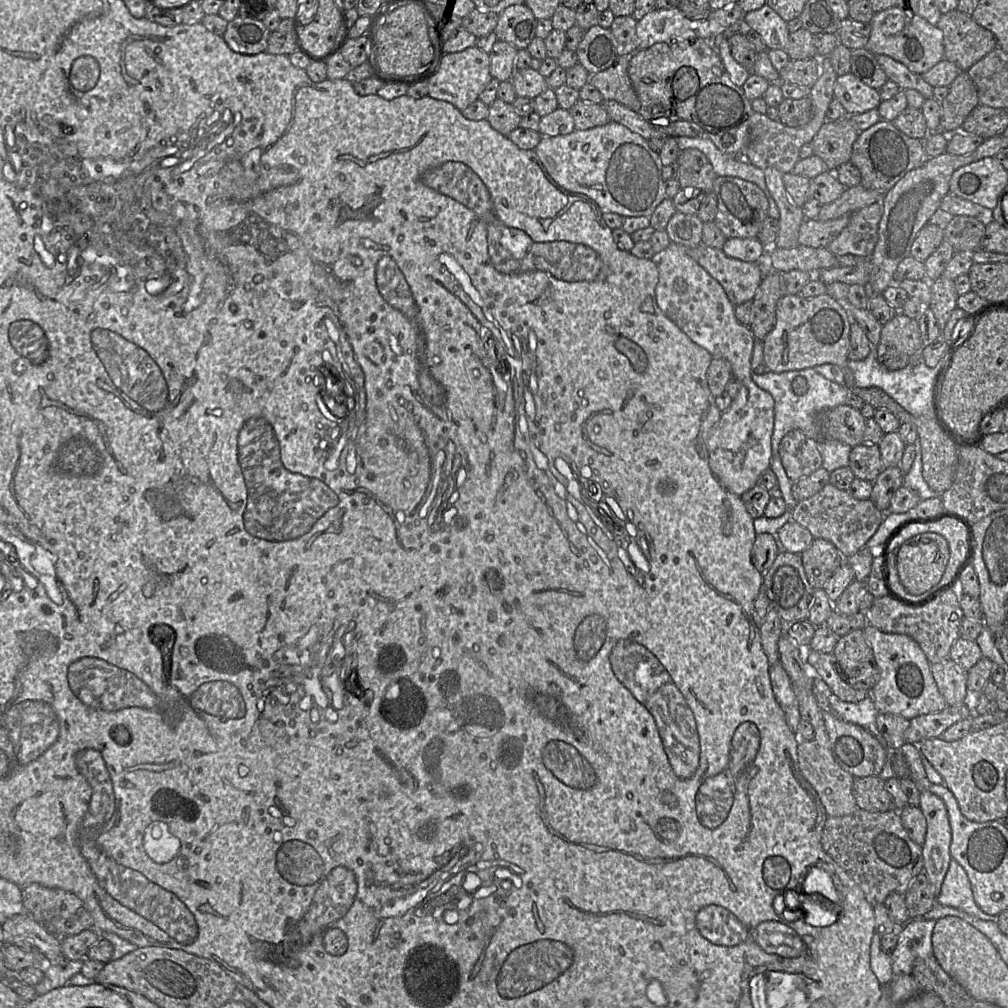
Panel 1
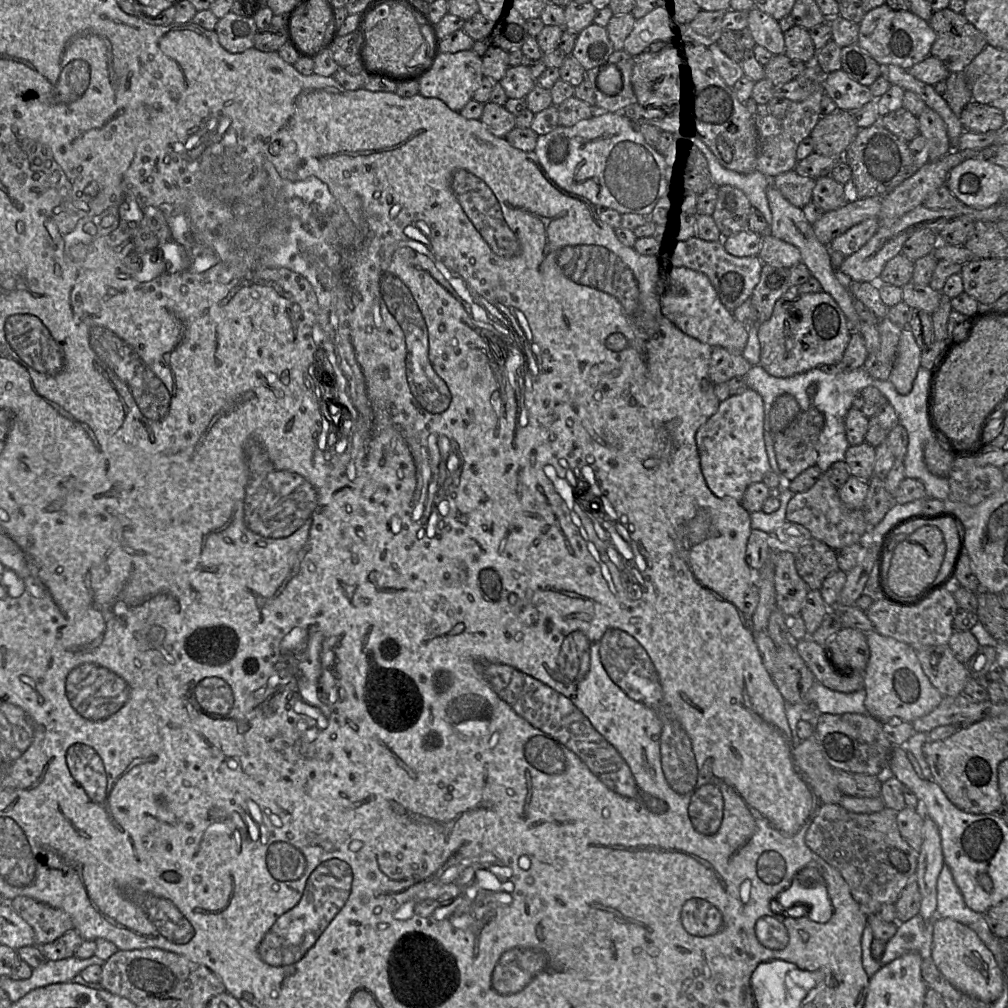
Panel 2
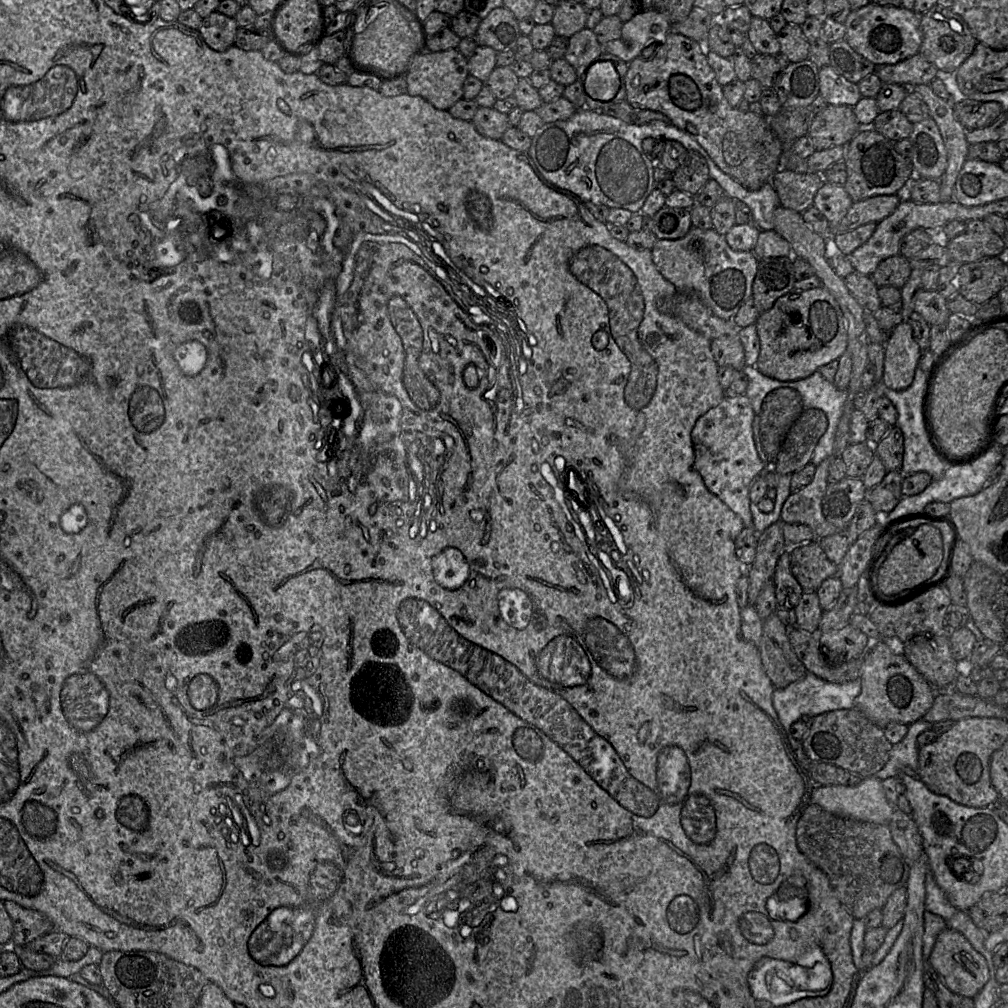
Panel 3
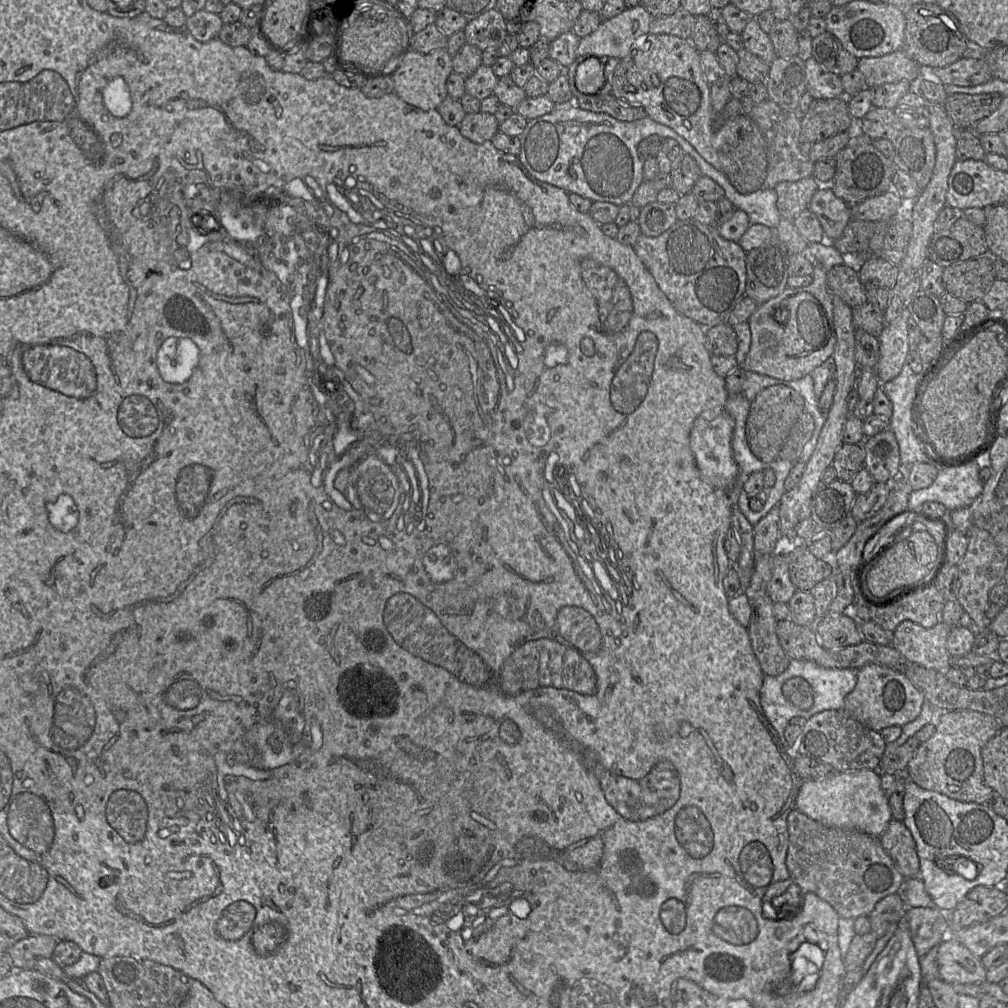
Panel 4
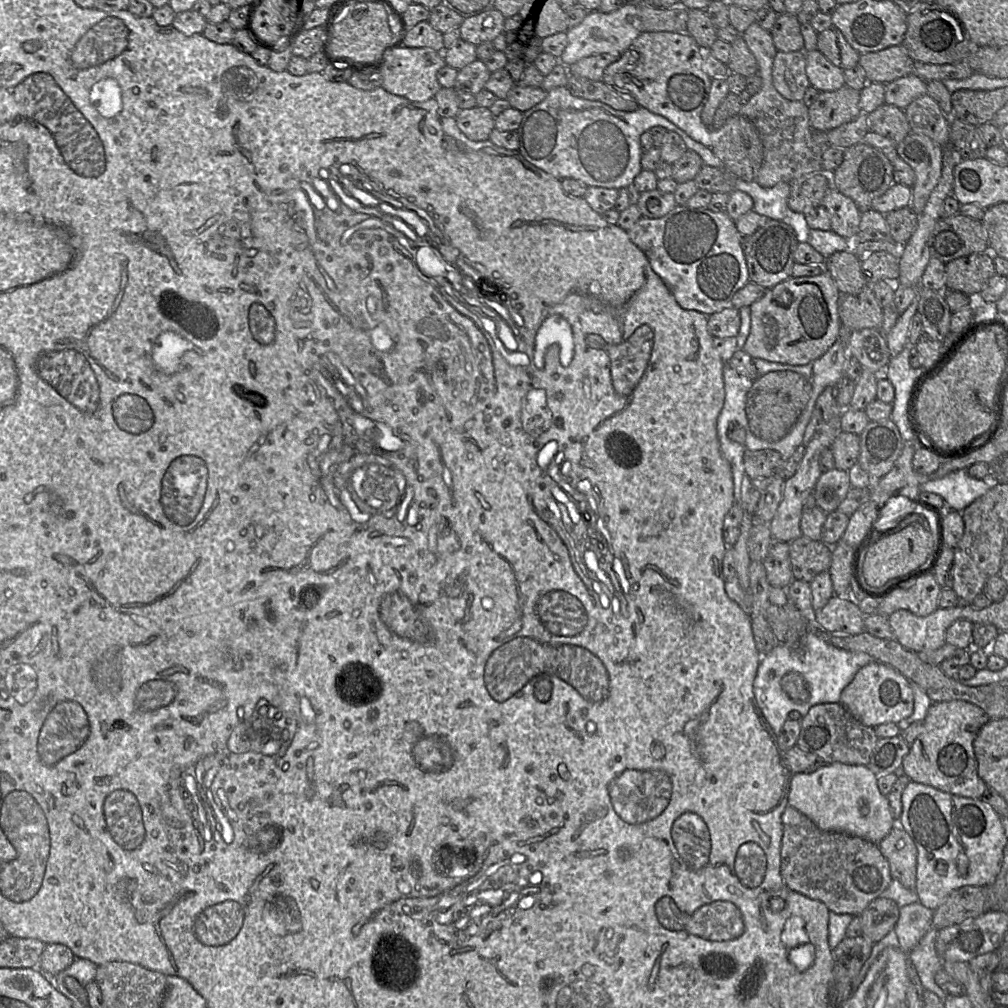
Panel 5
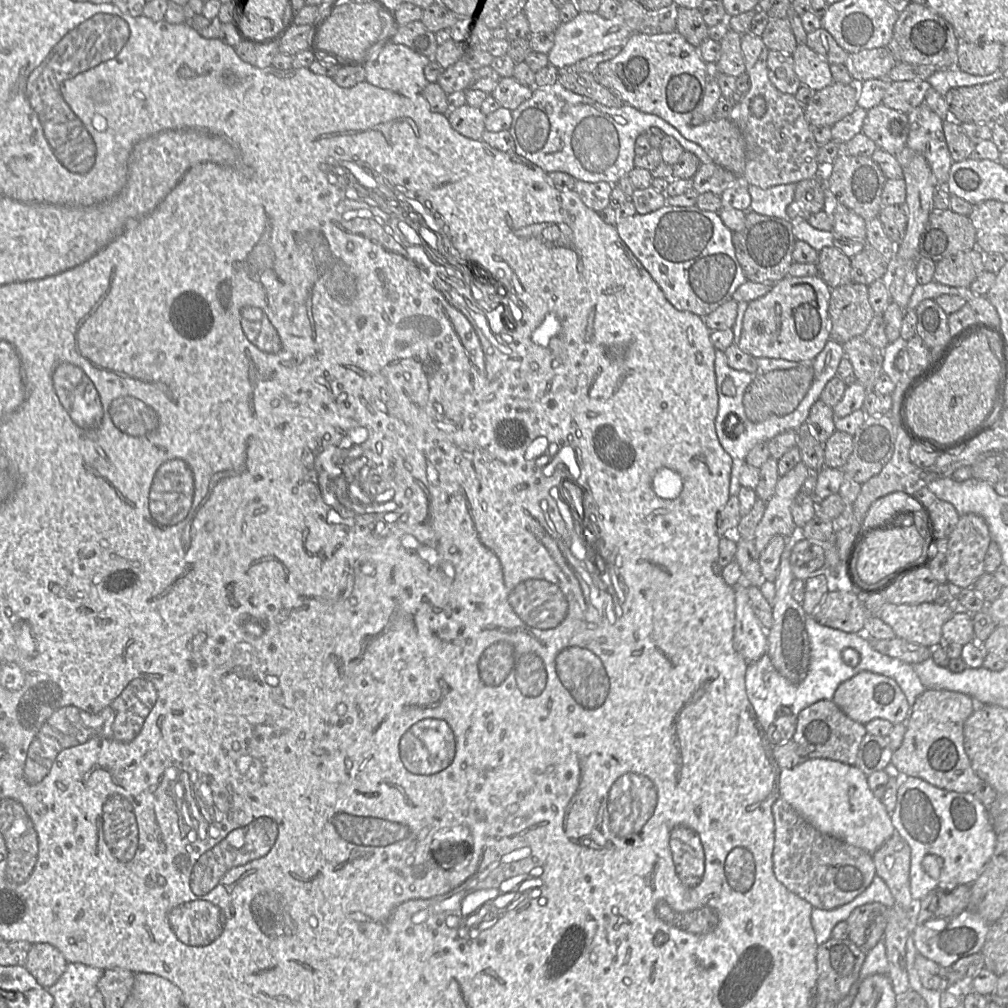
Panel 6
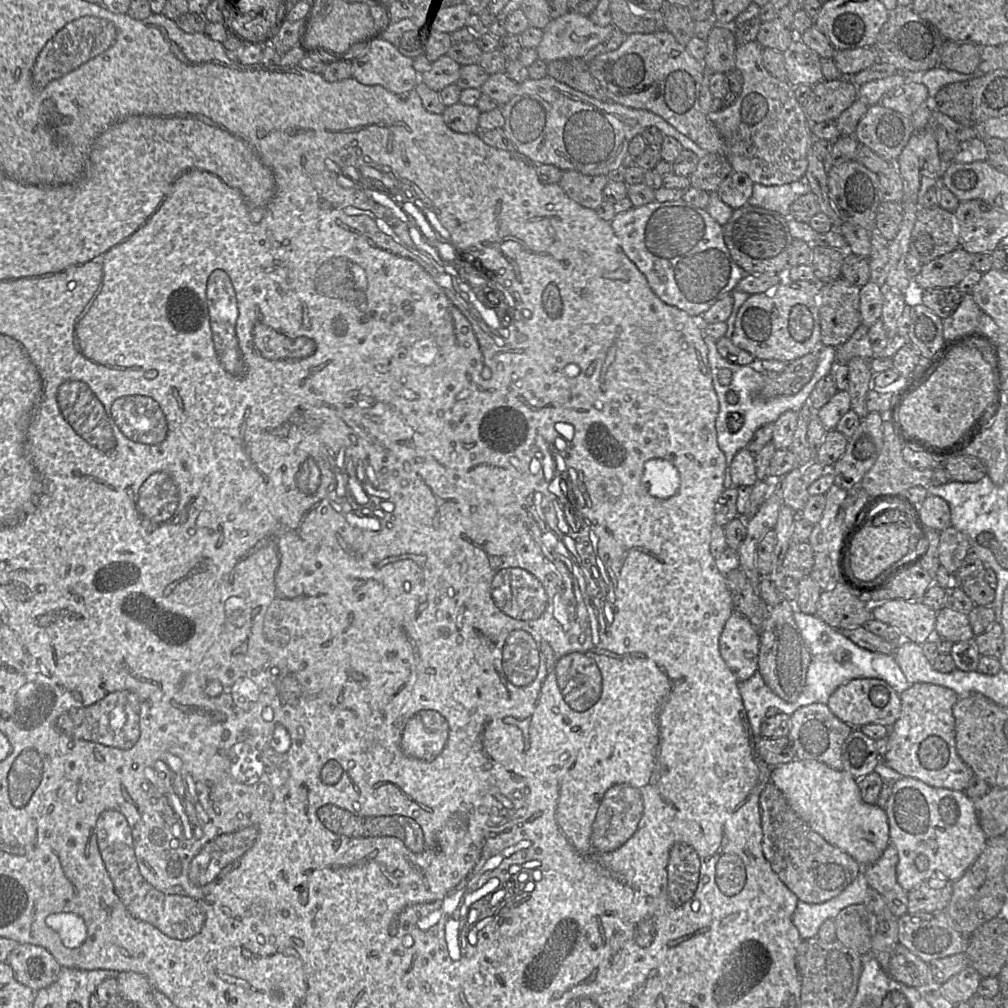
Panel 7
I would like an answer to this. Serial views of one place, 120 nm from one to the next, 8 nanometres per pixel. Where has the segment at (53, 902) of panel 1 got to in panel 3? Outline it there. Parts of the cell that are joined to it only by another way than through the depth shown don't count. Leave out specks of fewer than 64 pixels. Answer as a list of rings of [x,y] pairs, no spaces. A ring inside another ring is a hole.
[[[3,901],[13,923],[11,946],[19,948],[54,930],[52,921],[43,913],[20,906],[14,901]]]

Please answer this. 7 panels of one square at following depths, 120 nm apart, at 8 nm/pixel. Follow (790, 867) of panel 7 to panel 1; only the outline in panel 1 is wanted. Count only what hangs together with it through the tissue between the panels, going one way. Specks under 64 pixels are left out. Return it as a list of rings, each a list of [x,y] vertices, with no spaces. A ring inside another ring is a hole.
[[[857,809],[854,813],[842,817],[827,817],[822,834],[823,850],[859,885],[866,899],[873,905],[884,903],[892,893],[905,894],[910,884],[924,870],[922,846],[915,843],[905,831],[899,810],[868,812]]]

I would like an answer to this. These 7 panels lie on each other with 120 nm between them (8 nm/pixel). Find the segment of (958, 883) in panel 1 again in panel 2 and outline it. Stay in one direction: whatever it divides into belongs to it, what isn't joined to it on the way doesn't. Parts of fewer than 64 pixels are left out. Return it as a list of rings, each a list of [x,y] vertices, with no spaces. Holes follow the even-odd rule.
[[[946,864],[937,880],[937,915],[941,918],[951,918],[967,926],[979,920],[985,921],[983,913],[977,913],[966,905]]]

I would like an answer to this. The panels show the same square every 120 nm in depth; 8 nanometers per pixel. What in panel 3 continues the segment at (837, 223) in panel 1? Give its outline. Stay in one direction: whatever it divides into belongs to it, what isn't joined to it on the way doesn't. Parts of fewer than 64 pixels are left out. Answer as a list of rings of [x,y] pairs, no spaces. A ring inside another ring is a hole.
[[[903,194],[877,195],[853,202],[837,225],[830,226],[828,237],[845,233],[867,223],[878,223],[890,215],[903,198]]]

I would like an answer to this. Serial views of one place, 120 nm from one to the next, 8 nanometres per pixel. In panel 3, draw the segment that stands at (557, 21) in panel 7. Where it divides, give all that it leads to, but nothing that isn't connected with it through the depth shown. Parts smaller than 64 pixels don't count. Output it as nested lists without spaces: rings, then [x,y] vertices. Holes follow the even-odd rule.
[[[656,8],[640,9],[623,23],[619,38],[602,45],[603,52],[629,63],[647,46],[663,43],[671,30],[672,23]]]

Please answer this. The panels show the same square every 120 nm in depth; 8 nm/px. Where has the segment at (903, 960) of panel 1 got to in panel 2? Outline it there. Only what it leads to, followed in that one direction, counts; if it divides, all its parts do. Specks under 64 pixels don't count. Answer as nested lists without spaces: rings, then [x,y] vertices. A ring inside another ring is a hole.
[[[918,914],[899,923],[896,934],[886,942],[880,959],[881,965],[886,965],[910,951],[918,952],[923,960],[931,958],[934,922],[938,918],[924,919]]]

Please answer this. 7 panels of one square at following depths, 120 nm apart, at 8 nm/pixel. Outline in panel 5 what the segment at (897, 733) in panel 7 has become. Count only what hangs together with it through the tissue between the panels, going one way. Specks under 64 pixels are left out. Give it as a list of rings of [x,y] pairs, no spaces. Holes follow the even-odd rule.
[[[964,700],[932,702],[922,729],[904,756],[901,769],[910,781],[926,784],[954,795],[981,799],[986,789],[979,777],[973,742],[990,717],[978,706]]]

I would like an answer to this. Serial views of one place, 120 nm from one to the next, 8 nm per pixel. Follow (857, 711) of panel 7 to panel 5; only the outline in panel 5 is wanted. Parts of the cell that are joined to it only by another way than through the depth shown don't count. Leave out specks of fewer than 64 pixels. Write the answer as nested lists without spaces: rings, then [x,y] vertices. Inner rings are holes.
[[[874,661],[862,667],[842,690],[839,703],[861,724],[875,728],[884,723],[903,725],[913,712],[911,682],[894,668]]]

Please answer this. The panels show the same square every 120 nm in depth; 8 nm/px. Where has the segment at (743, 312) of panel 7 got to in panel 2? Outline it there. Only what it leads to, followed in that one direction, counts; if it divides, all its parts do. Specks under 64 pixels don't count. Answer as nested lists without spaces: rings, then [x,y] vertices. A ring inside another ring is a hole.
[[[792,288],[777,300],[770,319],[756,327],[760,342],[759,365],[777,378],[802,374],[821,365],[839,364],[853,332],[846,316],[831,295],[824,291],[802,294]]]

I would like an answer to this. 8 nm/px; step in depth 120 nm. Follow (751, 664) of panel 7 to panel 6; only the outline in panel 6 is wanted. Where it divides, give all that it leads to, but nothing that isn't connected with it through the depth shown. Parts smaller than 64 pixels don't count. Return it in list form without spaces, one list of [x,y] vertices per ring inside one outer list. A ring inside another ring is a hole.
[[[745,582],[735,586],[733,644],[735,650],[748,664],[759,660],[767,650],[767,632],[751,608]]]

